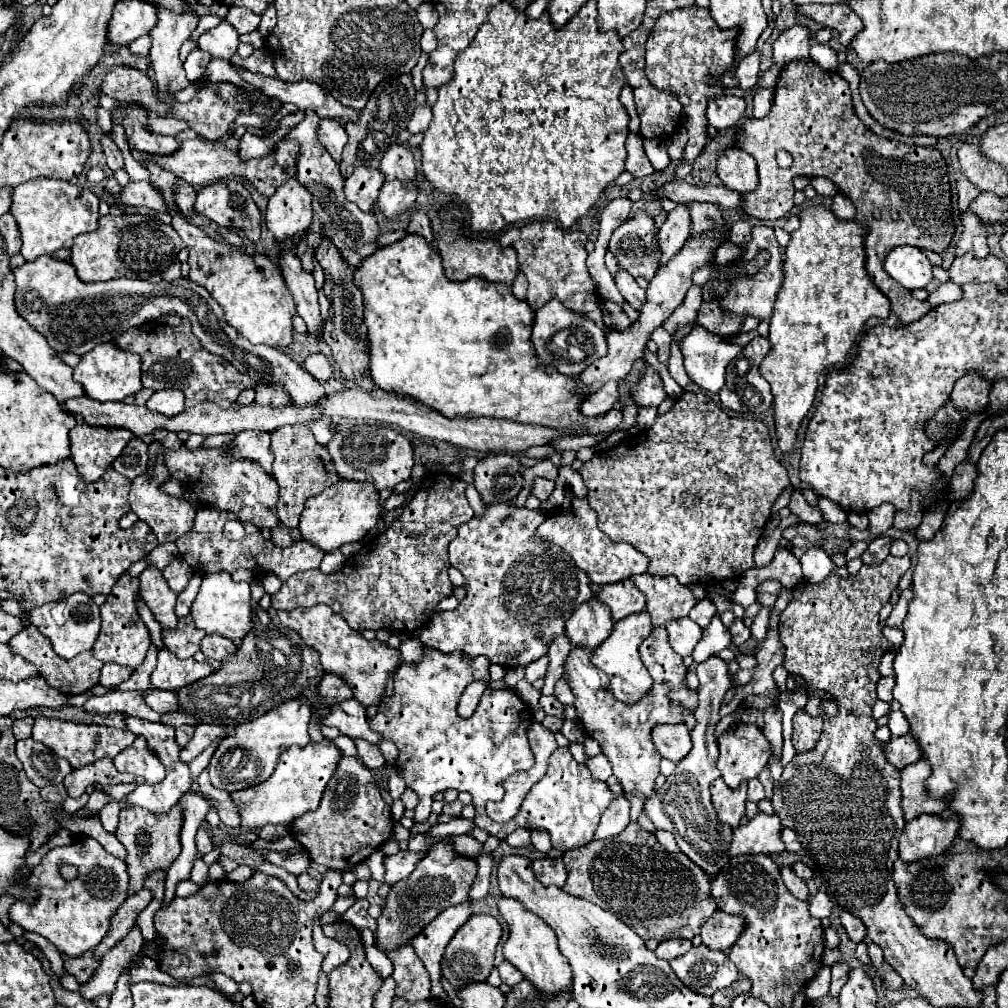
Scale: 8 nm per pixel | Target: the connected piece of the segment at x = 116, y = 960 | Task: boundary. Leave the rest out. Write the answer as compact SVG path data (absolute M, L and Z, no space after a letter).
M133 926L129 930L129 934L117 946L113 946L107 954L103 954L101 966L93 974L91 982L81 986L79 994L83 998L95 998L95 996L101 996L105 992L113 992L121 970L141 952L141 948L143 948L141 930L137 926Z

